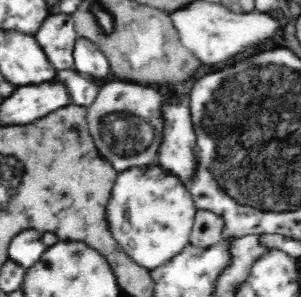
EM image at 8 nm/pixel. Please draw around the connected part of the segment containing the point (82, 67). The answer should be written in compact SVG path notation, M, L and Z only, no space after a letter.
M77 37L73 51L74 69L89 78L103 83L101 78L112 72L109 59L91 41Z

